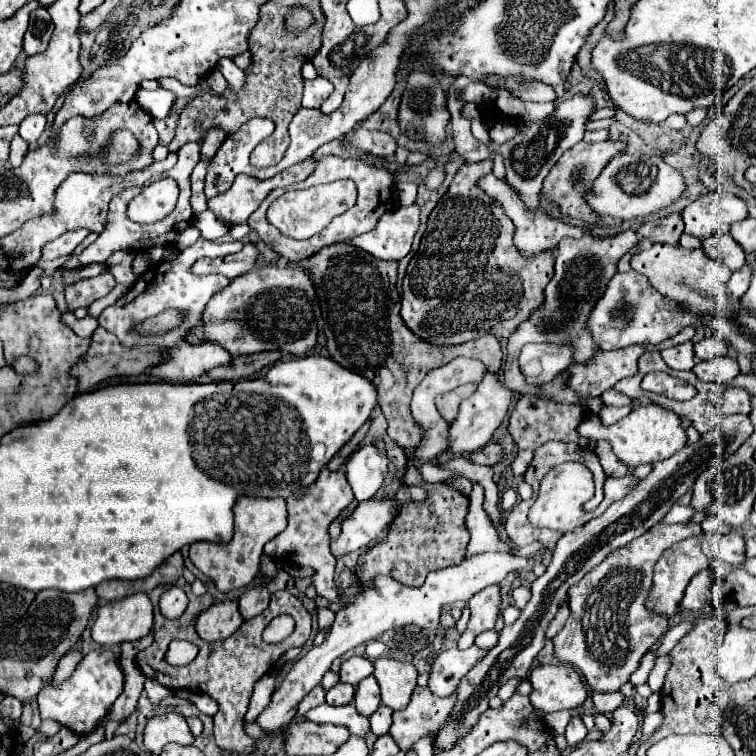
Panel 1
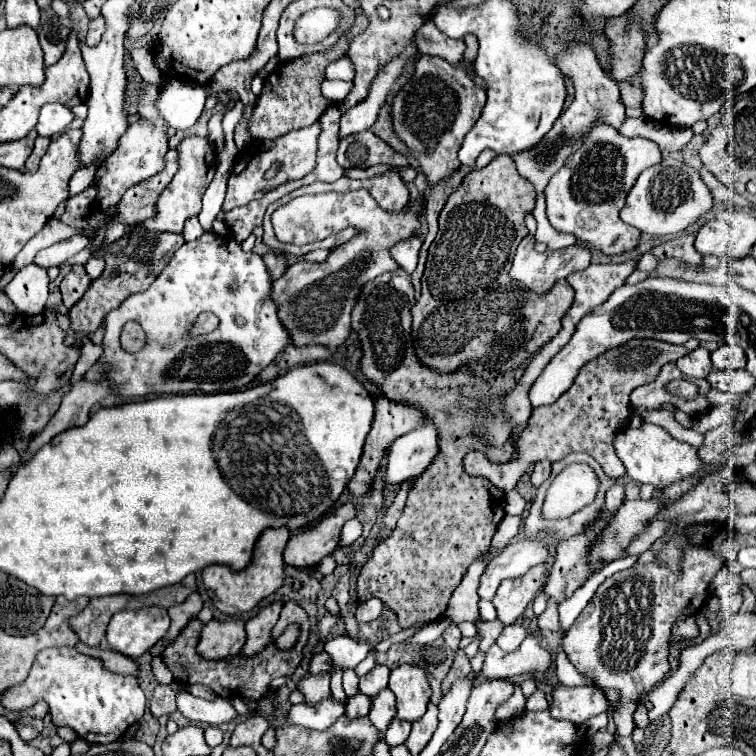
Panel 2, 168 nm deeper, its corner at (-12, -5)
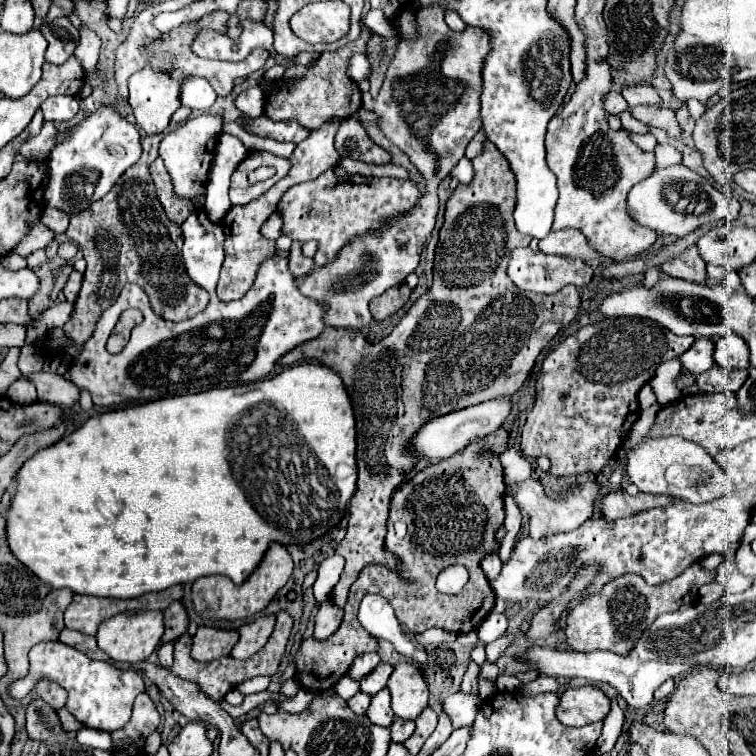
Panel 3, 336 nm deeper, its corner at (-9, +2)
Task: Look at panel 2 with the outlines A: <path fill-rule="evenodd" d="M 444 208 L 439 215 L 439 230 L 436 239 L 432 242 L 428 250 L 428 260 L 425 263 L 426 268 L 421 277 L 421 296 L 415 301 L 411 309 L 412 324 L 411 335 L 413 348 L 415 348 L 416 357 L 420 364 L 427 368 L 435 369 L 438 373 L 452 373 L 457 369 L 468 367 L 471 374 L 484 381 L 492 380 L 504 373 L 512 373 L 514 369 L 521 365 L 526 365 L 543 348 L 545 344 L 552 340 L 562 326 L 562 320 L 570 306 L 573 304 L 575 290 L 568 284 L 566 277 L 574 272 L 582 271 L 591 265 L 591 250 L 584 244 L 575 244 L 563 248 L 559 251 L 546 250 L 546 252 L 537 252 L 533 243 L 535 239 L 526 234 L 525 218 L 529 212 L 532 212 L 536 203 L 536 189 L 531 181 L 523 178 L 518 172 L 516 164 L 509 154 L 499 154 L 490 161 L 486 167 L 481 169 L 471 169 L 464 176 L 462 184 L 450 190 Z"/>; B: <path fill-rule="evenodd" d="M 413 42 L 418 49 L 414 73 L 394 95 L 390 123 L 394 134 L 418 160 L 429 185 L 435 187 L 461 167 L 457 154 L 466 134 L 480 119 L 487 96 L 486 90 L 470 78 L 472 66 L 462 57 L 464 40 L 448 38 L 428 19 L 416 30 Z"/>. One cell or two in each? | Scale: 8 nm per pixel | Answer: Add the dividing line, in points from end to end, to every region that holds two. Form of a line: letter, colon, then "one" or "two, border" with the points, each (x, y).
A: two, border (526, 234), (515, 250), (509, 276), (537, 294), (545, 294), (560, 279), (565, 280)
B: two, border (418, 55), (437, 55), (452, 64), (457, 63), (462, 58)

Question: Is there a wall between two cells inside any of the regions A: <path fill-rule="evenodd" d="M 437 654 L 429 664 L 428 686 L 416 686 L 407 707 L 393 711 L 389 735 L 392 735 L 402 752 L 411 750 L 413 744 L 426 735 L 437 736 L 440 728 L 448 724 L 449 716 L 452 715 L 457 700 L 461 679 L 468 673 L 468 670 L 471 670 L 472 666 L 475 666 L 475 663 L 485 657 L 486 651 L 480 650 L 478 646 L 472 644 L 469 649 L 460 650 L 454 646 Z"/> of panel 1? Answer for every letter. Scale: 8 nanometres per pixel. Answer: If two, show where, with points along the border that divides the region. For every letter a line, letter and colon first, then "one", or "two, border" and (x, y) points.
A: two, border (427, 687), (434, 694), (443, 696), (458, 688)

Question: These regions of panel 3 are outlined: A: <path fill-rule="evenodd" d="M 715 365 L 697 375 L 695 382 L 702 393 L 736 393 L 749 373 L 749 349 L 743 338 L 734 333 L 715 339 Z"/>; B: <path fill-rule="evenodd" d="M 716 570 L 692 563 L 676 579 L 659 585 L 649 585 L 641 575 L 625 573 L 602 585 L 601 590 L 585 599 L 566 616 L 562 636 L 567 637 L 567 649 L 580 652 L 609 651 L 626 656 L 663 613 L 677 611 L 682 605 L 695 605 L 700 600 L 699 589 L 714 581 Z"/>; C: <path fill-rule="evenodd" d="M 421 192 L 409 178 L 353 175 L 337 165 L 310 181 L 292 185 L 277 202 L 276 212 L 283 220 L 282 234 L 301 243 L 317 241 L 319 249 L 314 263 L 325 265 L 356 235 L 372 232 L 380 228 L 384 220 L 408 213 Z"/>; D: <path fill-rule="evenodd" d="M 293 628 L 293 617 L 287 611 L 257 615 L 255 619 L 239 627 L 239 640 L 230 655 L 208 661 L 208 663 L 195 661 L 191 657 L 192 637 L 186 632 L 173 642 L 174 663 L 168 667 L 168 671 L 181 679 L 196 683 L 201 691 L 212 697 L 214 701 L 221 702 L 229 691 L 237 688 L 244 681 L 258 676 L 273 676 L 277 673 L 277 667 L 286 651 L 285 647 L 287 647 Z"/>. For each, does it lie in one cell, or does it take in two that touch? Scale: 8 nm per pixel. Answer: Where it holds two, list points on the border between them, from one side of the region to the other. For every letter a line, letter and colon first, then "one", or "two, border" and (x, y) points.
A: two, border (715, 364), (731, 367), (747, 369)
B: one
C: one
D: two, border (276, 614), (273, 629), (258, 650), (243, 659), (234, 658), (230, 653)

